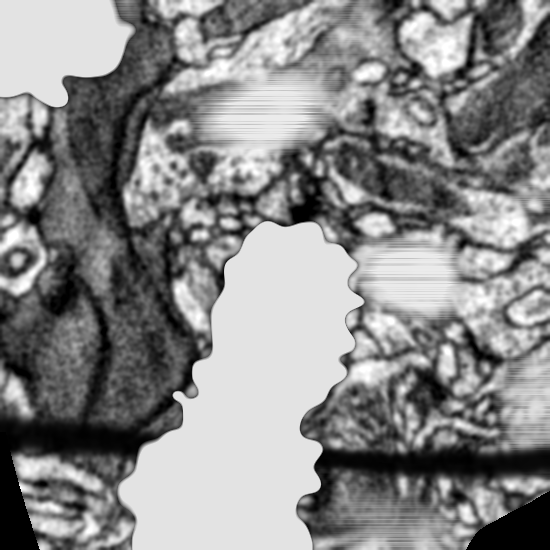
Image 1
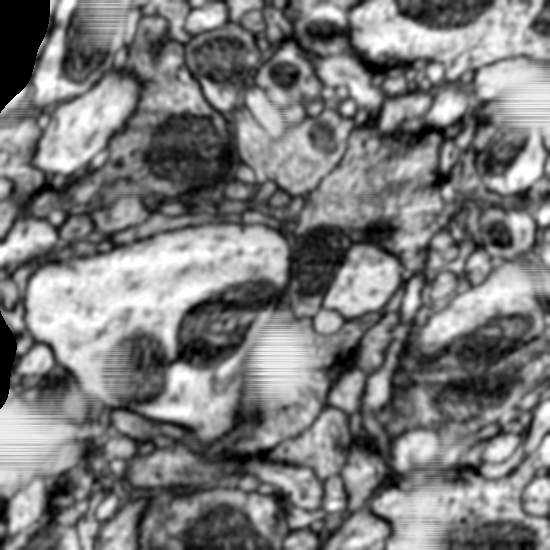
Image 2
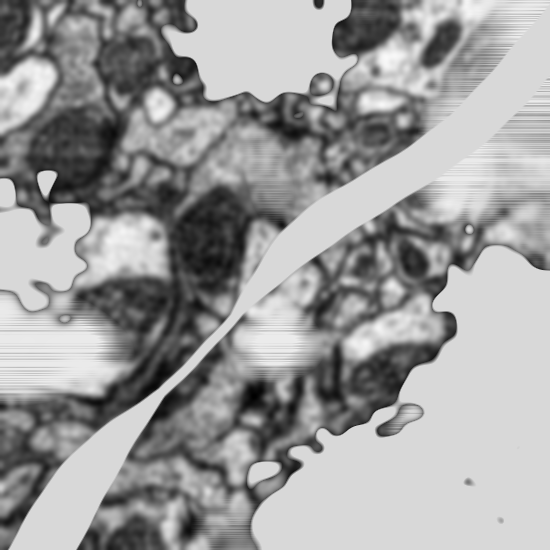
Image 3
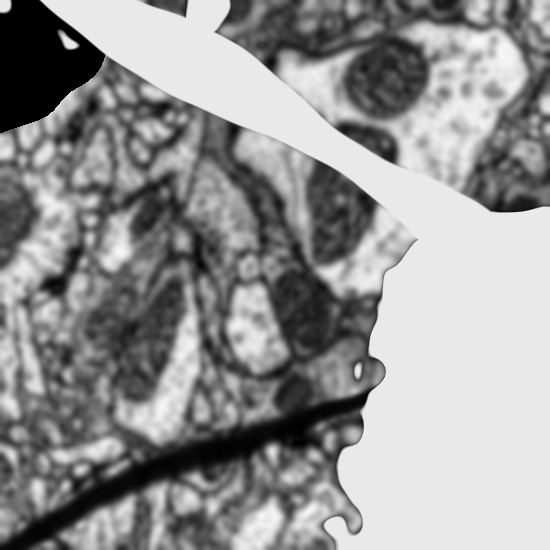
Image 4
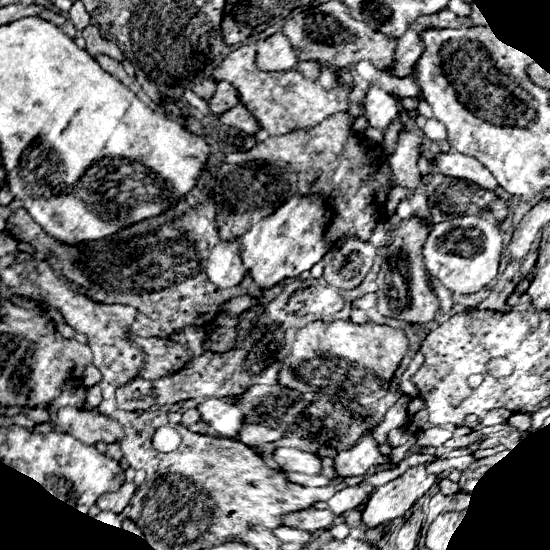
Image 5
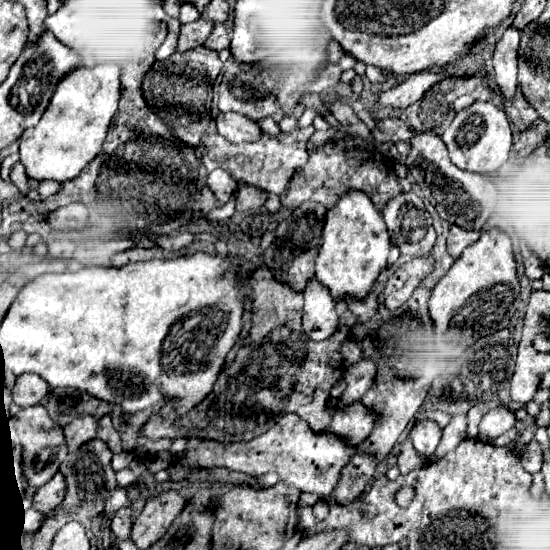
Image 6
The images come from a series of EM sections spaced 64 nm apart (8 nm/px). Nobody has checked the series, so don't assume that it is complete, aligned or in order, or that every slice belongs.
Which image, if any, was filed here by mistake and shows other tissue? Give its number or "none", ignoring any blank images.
1

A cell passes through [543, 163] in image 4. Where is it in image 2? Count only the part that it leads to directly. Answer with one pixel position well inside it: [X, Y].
[122, 214]

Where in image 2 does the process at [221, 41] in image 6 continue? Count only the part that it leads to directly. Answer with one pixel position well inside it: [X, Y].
[253, 22]

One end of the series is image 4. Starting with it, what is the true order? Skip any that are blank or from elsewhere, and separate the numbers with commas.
4, 2, 3, 5, 6

